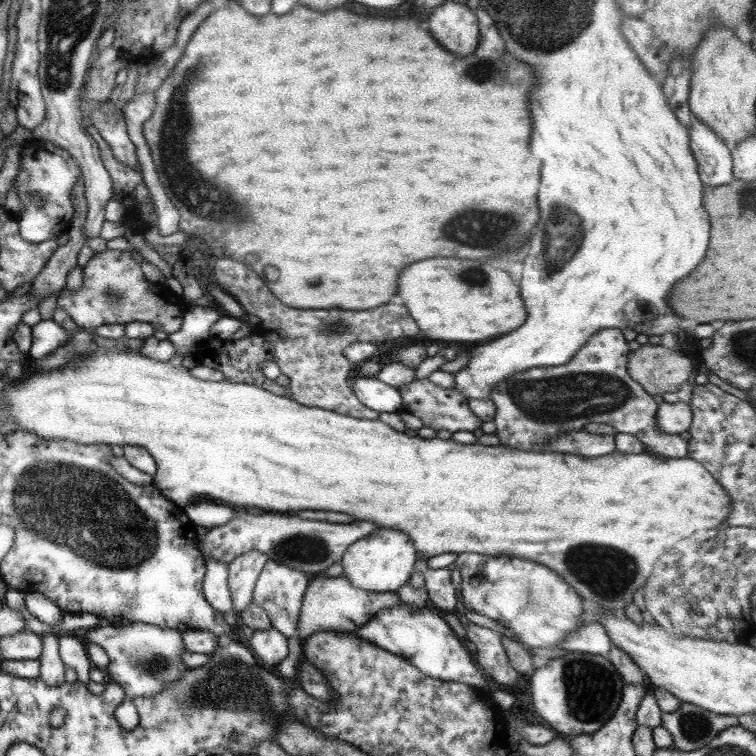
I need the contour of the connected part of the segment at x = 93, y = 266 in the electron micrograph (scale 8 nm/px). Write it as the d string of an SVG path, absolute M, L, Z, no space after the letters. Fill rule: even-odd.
M104 249L94 253L82 268L82 284L79 289L61 289L56 296L56 306L65 309L71 320L83 329L108 324L146 322L153 330L167 335L177 332L187 306L164 284L151 283L144 278L138 264L127 250Z

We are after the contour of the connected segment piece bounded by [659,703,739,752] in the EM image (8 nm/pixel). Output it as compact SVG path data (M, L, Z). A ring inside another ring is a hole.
M689 703L679 704L673 712L662 712L661 727L671 735L671 746L681 752L702 748L723 729L737 726L737 716L725 716Z

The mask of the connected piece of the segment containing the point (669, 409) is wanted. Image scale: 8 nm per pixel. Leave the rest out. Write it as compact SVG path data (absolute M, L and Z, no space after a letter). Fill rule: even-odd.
M662 401L655 410L655 425L657 431L670 435L685 432L691 424L691 411L689 405L682 401L668 403Z

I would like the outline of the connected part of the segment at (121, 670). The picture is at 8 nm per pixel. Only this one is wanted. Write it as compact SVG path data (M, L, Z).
M135 622L117 625L104 623L83 636L88 644L92 642L103 648L109 659L107 676L123 689L127 699L133 701L139 696L154 697L161 692L161 688L175 682L186 670L181 661L181 652L186 650L180 633L175 629Z

